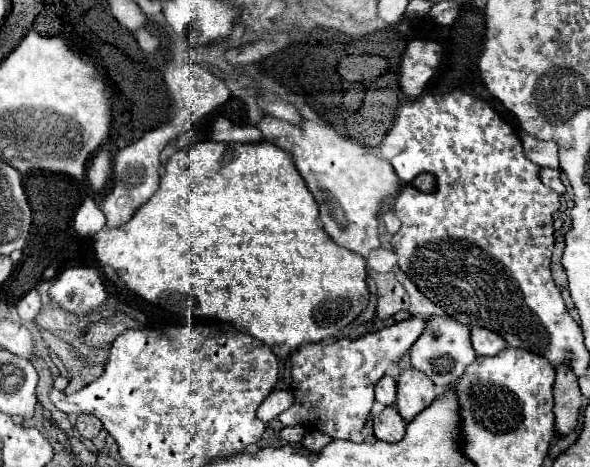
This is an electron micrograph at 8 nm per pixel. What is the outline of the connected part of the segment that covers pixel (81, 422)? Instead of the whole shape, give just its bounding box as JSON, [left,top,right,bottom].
[75,414,103,438]

